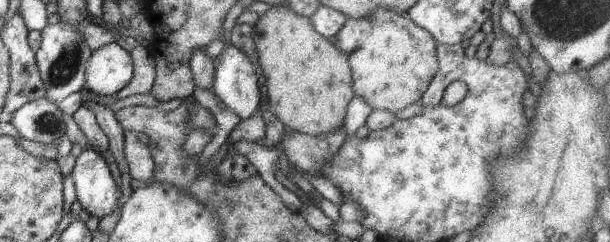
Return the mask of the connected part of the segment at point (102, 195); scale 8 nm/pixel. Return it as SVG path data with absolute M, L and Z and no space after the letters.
M85 149L77 155L70 172L77 203L89 217L101 219L119 207L119 189L102 155Z

